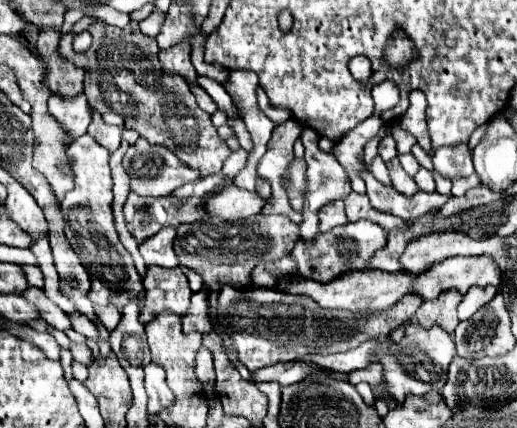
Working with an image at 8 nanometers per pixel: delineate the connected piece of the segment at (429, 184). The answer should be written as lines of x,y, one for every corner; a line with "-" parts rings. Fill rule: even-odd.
419,168
419,172
415,174
415,182
423,192
435,192
435,180
433,180
433,172

